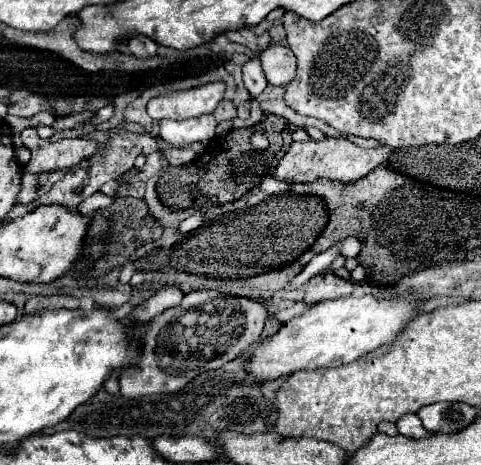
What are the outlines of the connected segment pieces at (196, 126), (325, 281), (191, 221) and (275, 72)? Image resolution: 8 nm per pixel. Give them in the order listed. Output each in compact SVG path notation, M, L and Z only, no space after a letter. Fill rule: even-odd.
M201 114L181 122L159 120L159 136L173 146L187 146L191 142L209 144L217 134L217 124L213 114Z
M333 270L321 272L317 276L313 276L307 284L305 284L305 302L307 304L315 304L321 300L331 300L331 298L343 298L349 296L355 288L349 280L339 278Z
M197 211L189 216L189 218L186 218L183 222L181 222L178 230L182 234L188 234L189 232L193 232L193 230L196 230L199 226L201 226L204 221L204 214L200 211Z
M271 44L261 54L261 66L267 76L267 82L273 86L285 86L295 76L295 54L289 46Z

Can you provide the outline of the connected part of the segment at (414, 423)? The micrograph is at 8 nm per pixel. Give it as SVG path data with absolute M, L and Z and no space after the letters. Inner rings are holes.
M403 414L399 420L397 420L397 430L399 434L403 436L409 436L409 438L423 438L427 436L429 432L423 428L421 420L417 414Z

